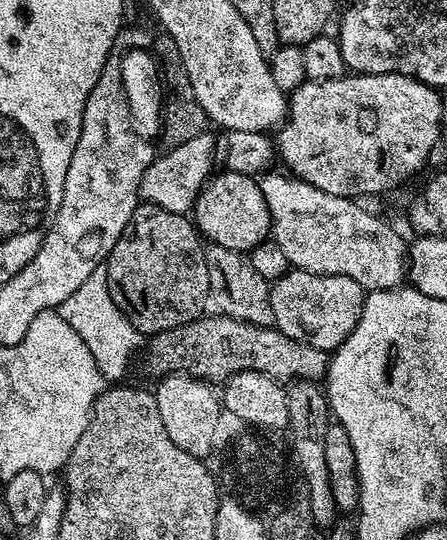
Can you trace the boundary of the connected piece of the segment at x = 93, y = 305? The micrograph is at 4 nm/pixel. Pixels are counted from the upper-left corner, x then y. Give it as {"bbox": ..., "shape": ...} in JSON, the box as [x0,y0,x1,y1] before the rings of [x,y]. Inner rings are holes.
{"bbox":[57,266,145,381],"shape":[[[106,266],[93,269],[89,277],[77,288],[77,293],[73,297],[65,300],[57,312],[60,317],[73,327],[74,332],[85,341],[86,348],[93,353],[93,358],[97,363],[107,381],[119,381],[123,374],[131,367],[131,358],[135,354],[140,354],[144,346],[145,337],[132,325],[129,317],[113,305],[113,297],[109,293],[109,281],[107,280]]]}

